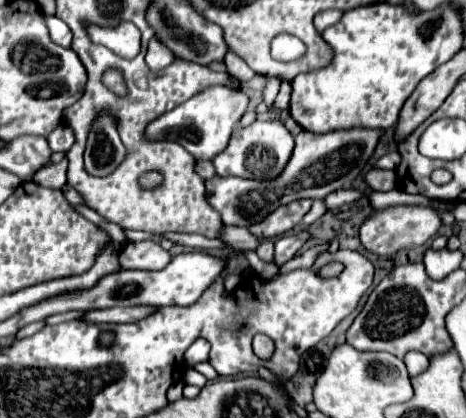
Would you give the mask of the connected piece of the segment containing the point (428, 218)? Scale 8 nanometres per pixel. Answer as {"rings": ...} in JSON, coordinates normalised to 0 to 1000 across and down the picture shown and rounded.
{"rings":[[[837,493],[815,502],[811,512],[794,517],[777,541],[773,541],[773,579],[785,598],[837,617],[854,598],[867,593],[893,593],[914,584],[918,574],[936,569],[948,545],[948,522],[940,517],[936,502],[927,498],[906,498],[906,493]]]}

